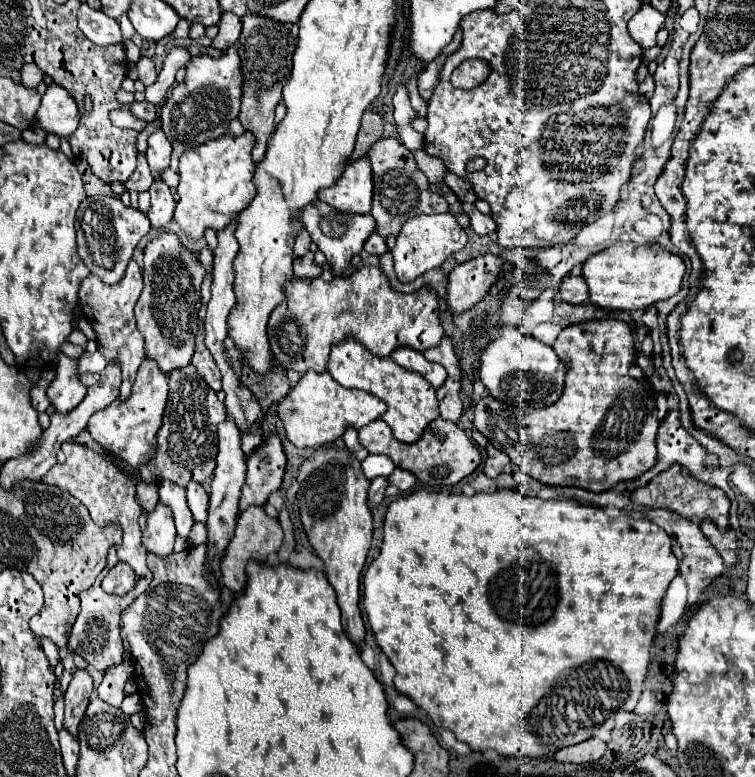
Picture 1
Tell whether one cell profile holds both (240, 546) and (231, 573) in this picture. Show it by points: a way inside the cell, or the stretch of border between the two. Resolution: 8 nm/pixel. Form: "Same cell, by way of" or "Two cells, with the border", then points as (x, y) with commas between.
Same cell, by way of (239, 560)

